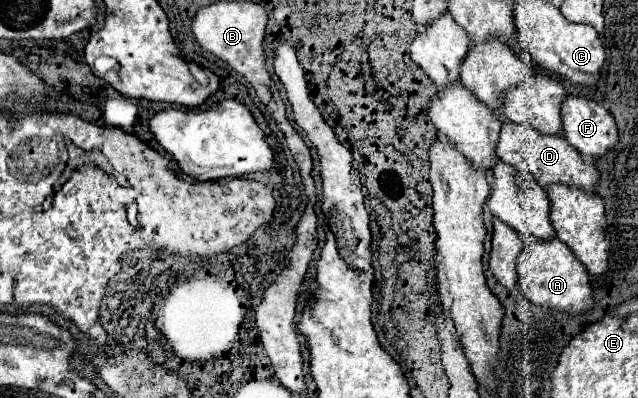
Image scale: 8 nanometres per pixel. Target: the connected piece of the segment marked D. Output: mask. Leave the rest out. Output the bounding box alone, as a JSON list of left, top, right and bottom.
[494,122,598,190]

